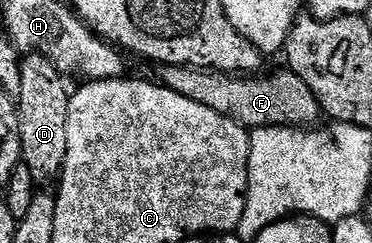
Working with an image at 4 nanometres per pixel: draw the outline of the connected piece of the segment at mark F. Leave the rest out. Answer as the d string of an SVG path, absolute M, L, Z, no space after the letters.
M168 64L160 67L158 71L160 76L158 76L158 79L163 87L173 90L193 102L201 102L201 106L209 106L209 110L217 110L217 114L230 116L232 120L236 120L248 130L285 128L288 126L315 126L318 125L315 123L318 122L319 116L321 117L321 109L313 90L309 90L309 86L305 86L305 82L301 82L301 78L297 78L297 74L293 74L289 70L275 72L272 76L263 76L264 74L246 76L230 72L213 72L202 68L182 68L181 66Z

